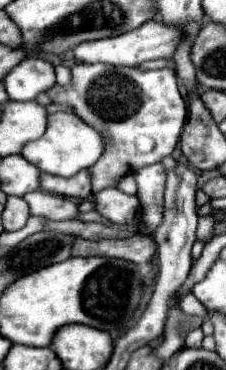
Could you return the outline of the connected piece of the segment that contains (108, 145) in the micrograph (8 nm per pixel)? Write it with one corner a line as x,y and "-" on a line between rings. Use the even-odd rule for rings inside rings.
76,63
70,67
70,73
72,81
68,85
56,83
54,89
46,91
46,95
56,105
72,107
82,121
98,129
104,141
102,157
88,169
92,193
116,187
118,179
172,155
184,127
182,123
186,123
186,103
178,93
176,73
172,69
140,71
140,75
128,75
130,81
124,81
124,67
112,65

